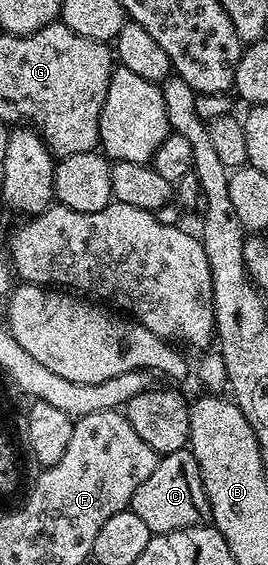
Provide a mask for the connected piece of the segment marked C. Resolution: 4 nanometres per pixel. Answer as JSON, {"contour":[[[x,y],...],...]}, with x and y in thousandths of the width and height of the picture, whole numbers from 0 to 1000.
{"contour":[[[694,791],[619,802],[590,814],[578,834],[519,855],[519,869],[489,883],[481,901],[534,926],[549,926],[560,945],[634,943],[672,936],[720,936],[780,915],[780,885],[757,862],[750,828],[720,796]]]}

